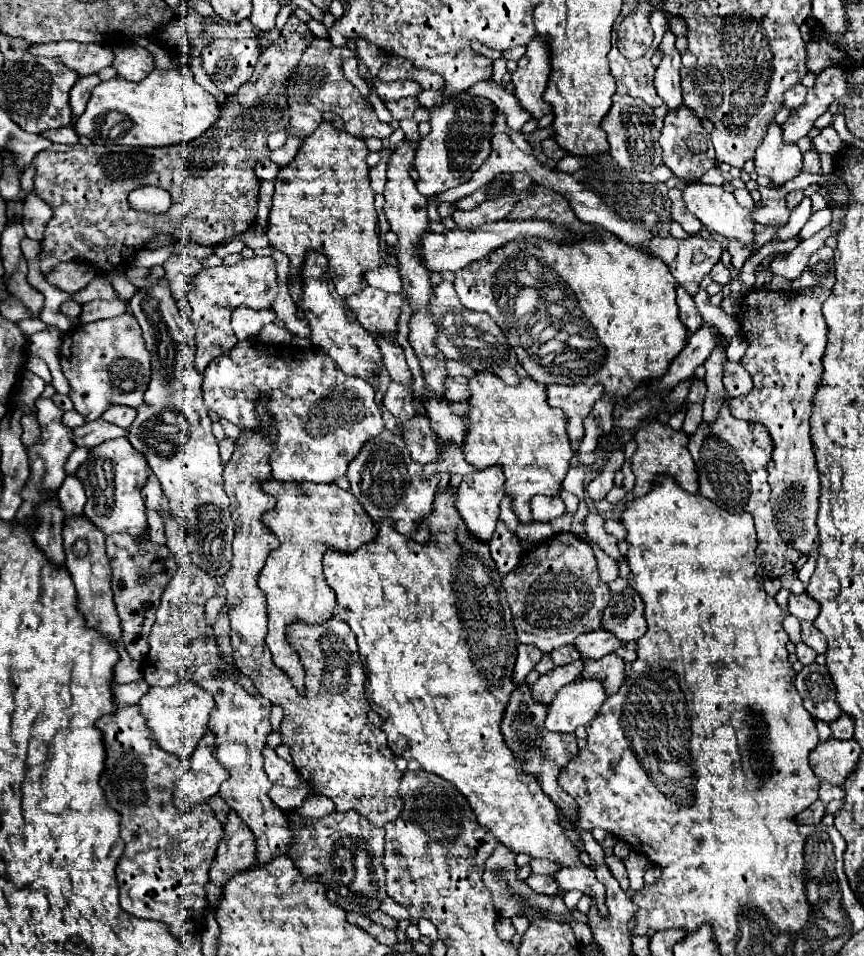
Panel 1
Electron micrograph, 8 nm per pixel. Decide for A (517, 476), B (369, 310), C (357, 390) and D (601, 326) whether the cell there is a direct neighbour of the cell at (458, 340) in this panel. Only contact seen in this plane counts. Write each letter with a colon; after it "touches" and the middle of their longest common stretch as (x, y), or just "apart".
A: touches (501, 377)
B: apart
C: apart
D: touches (494, 321)

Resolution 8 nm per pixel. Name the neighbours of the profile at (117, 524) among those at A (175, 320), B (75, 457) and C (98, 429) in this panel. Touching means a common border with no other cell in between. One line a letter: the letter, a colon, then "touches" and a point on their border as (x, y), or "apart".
A: touches (140, 453)
B: touches (82, 462)
C: touches (107, 439)

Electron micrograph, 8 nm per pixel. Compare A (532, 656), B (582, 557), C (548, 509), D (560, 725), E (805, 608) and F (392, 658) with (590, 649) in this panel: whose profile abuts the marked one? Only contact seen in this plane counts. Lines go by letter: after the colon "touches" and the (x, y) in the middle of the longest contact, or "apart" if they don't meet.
A: apart
B: touches (585, 633)
C: apart
D: apart
E: apart
F: apart

